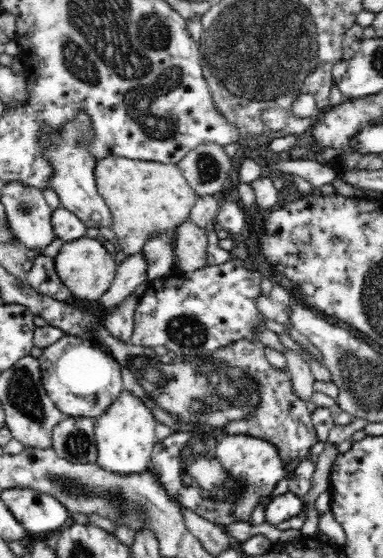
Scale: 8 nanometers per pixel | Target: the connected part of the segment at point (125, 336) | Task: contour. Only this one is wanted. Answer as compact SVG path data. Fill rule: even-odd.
M135 294L130 295L121 304L121 307L115 308L107 313L107 318L103 322L105 329L111 333L115 339L123 343L130 343L134 328L134 315L138 306L139 298Z

